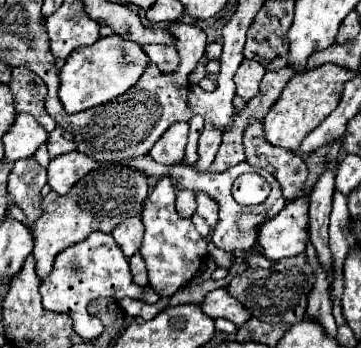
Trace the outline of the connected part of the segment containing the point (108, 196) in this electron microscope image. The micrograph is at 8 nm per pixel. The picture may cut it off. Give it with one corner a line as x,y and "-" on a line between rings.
115,162
91,170
65,196
49,192
41,202
43,214
31,226
35,240
35,248
33,248
35,274
39,276
39,280
49,278
53,270
53,260
61,250
85,240
93,232
111,234
115,226
121,224
125,218
141,216
147,192
149,192
149,182
145,174
141,174
141,170
133,170
125,164
115,164

